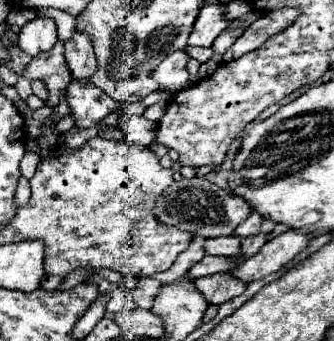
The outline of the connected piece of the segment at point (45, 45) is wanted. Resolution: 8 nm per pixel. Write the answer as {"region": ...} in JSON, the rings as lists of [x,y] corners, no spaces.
{"region":[[[37,17],[23,25],[19,33],[19,43],[17,47],[27,53],[29,57],[35,57],[43,51],[49,51],[57,41],[57,27],[51,19],[47,17]]]}

